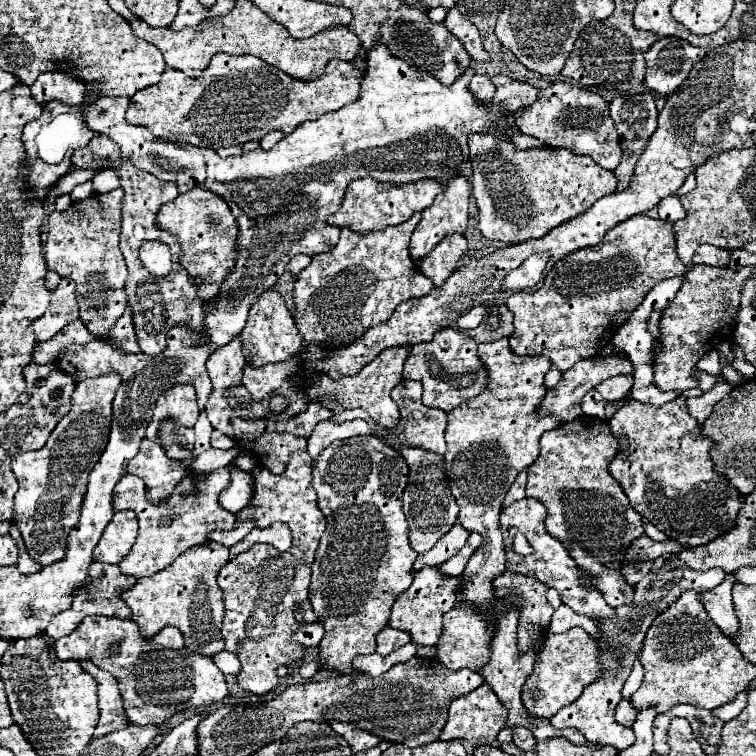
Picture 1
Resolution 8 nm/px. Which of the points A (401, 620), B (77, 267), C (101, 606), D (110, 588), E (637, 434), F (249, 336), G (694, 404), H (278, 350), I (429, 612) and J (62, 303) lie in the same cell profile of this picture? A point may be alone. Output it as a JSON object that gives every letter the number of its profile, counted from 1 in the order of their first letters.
{"A":1,"B":2,"C":3,"D":3,"E":4,"F":5,"G":6,"H":5,"I":1,"J":7}

